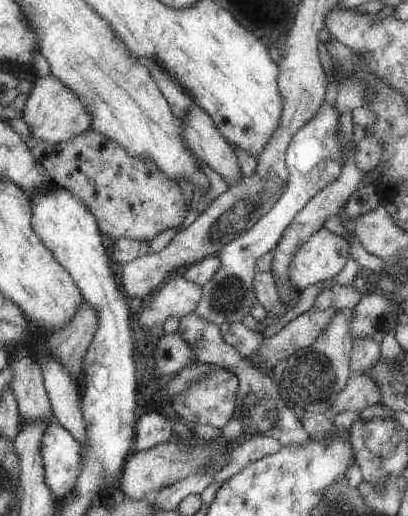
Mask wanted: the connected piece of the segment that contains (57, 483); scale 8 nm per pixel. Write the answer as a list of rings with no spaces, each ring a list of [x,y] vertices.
[[[52,420],[41,438],[40,456],[46,486],[56,500],[75,488],[82,466],[82,446],[57,421]]]

